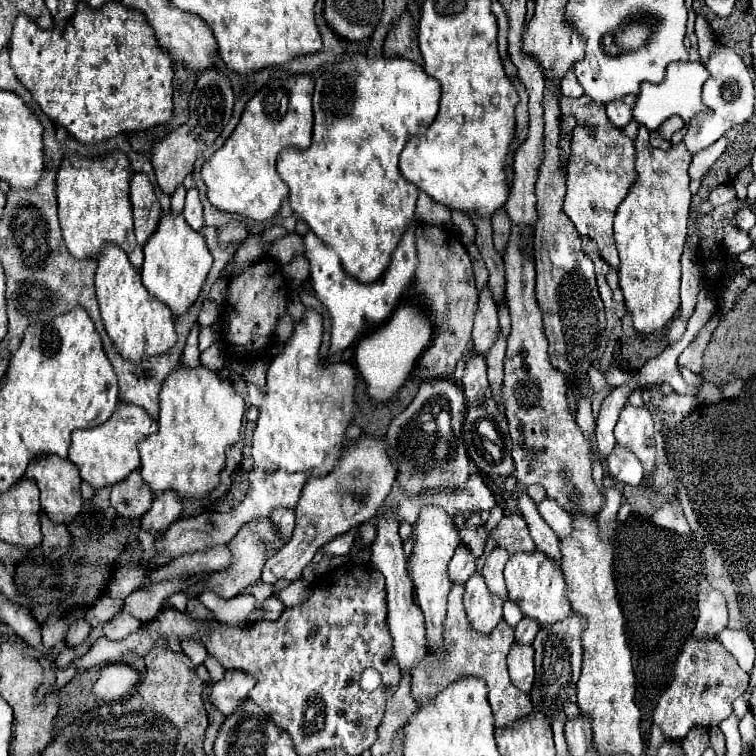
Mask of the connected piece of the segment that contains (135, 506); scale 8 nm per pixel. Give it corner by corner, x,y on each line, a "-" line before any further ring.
139,470
131,472
131,476
127,476
127,480
115,484
111,490
113,508
117,510
119,516
123,516
127,520
141,518
151,508
151,502
153,502
153,494
143,484

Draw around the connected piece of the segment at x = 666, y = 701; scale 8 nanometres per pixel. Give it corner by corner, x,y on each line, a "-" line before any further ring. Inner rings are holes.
695,628
689,632
687,640
683,642
675,664
673,664
673,672
671,672
671,682
667,684
665,692
657,698
655,704
655,712
653,712
653,722
661,728
661,732
665,734
667,740
683,740
689,730
693,726
705,726
705,728
713,728
719,726
725,718
731,716
731,704
737,696
741,696
749,686
749,676
747,672
743,672
737,664
737,660
723,648
723,644
717,640
717,636
703,636
697,638
695,636

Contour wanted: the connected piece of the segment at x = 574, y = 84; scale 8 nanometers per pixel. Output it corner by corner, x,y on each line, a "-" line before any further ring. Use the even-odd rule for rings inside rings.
573,70
567,72
567,76
561,80
561,94
563,96
571,96
571,98
579,98
583,94
583,88
579,86
579,82
575,80

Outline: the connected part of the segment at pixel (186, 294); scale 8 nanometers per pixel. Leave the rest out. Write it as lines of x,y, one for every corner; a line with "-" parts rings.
167,214
161,216
159,228
155,230
155,236
151,236
151,240
143,246
143,252
145,262
141,268
141,276
147,292
163,302
175,316
185,314
199,300
207,272
213,264
203,234
195,232
183,216

